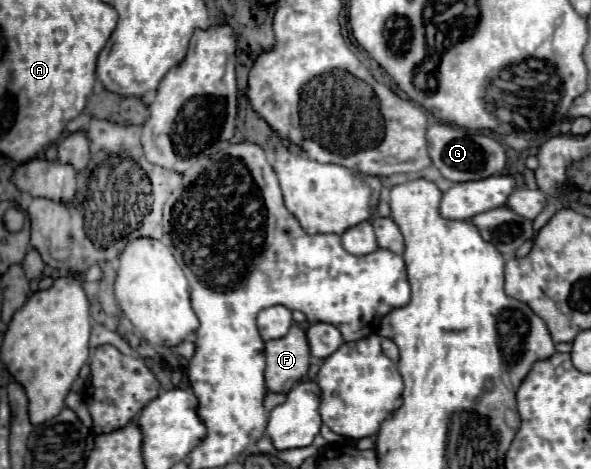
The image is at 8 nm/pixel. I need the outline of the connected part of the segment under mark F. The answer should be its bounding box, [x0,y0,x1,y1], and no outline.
[266,324,310,392]

